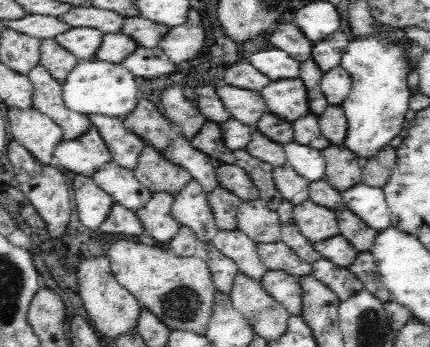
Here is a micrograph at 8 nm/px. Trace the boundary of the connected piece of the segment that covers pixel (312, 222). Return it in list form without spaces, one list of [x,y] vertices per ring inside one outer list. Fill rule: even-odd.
[[[307,199],[295,204],[292,218],[301,235],[313,243],[339,234],[336,211],[321,207],[314,200]]]

